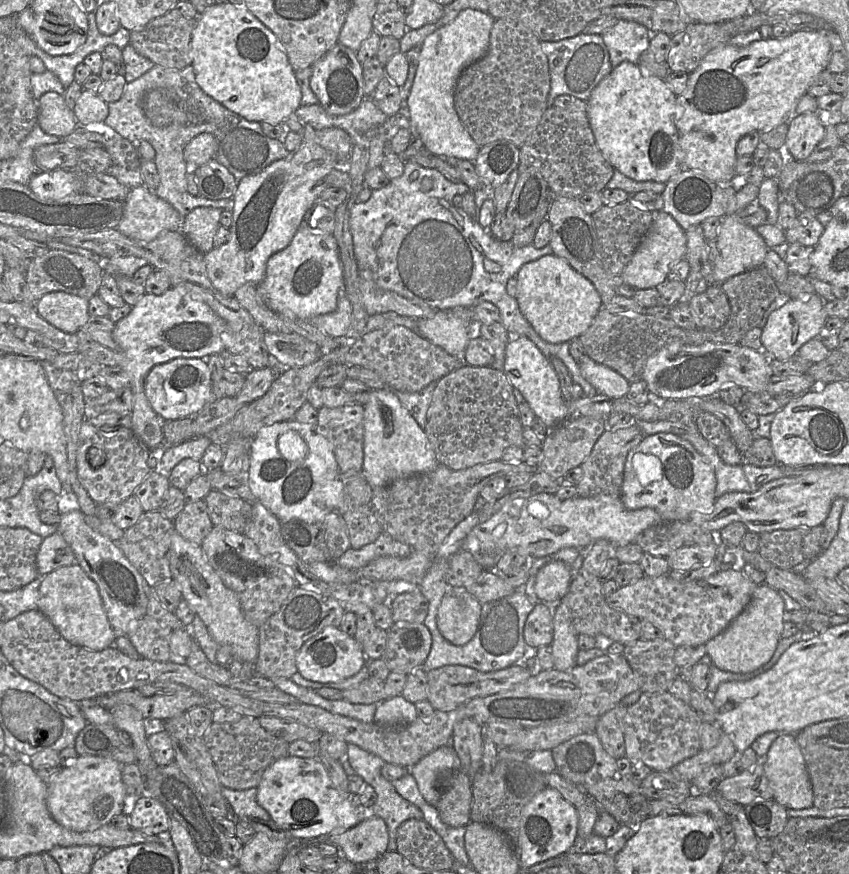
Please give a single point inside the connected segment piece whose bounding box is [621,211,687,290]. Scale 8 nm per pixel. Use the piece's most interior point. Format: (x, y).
(664, 244)

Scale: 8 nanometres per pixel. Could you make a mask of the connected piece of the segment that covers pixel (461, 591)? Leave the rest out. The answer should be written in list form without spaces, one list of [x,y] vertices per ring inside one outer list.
[[[450,587],[441,601],[437,625],[443,637],[454,645],[464,645],[475,635],[482,603],[465,587]]]

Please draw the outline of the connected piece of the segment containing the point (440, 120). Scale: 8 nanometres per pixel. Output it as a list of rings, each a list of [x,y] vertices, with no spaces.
[[[464,9],[449,24],[428,35],[420,47],[416,75],[400,113],[416,128],[424,148],[439,157],[475,161],[480,147],[462,124],[454,105],[457,80],[464,69],[482,59],[489,50],[495,19],[488,13]]]

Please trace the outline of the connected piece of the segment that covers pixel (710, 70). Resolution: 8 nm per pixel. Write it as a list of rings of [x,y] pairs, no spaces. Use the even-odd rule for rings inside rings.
[[[796,31],[796,32],[791,33],[787,37],[782,38],[782,39],[759,40],[759,41],[753,42],[745,47],[737,47],[737,46],[734,46],[731,44],[725,44],[725,45],[722,45],[722,46],[714,49],[709,54],[707,54],[704,57],[704,59],[701,61],[701,63],[698,65],[698,67],[692,73],[689,74],[688,83],[687,83],[687,87],[685,88],[685,90],[681,94],[677,95],[677,97],[676,97],[675,123],[676,123],[676,127],[678,129],[678,133],[679,133],[679,145],[680,145],[680,149],[681,149],[681,168],[699,171],[703,175],[705,175],[708,179],[715,181],[715,182],[731,181],[732,187],[734,187],[736,191],[740,190],[743,185],[739,183],[739,177],[745,177],[745,176],[736,176],[736,174],[735,174],[736,161],[738,158],[738,156],[736,154],[736,146],[737,146],[738,141],[743,136],[745,136],[748,133],[751,133],[753,131],[764,132],[764,131],[772,129],[773,127],[775,127],[781,123],[789,122],[790,118],[793,115],[795,115],[794,111],[795,111],[796,105],[797,105],[798,101],[800,100],[800,98],[807,93],[807,90],[808,90],[810,84],[814,81],[816,76],[827,68],[830,56],[831,56],[831,45],[829,43],[827,37],[823,34],[820,34],[817,31],[811,31],[811,32]]]

